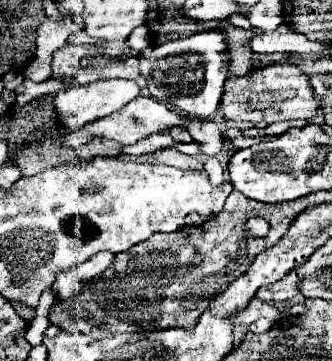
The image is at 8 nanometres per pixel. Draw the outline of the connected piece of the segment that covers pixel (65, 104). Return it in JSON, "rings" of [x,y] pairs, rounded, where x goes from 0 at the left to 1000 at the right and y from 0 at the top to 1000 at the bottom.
{"rings":[[[286,222],[274,233],[220,233],[202,249],[166,260],[166,305],[172,305],[172,327],[190,343],[196,360],[238,360],[268,338],[286,338],[298,327],[316,327],[322,316],[340,316],[352,305],[364,305],[377,288],[389,288],[389,277],[413,271],[425,255],[425,244],[401,227],[401,222]]]}

